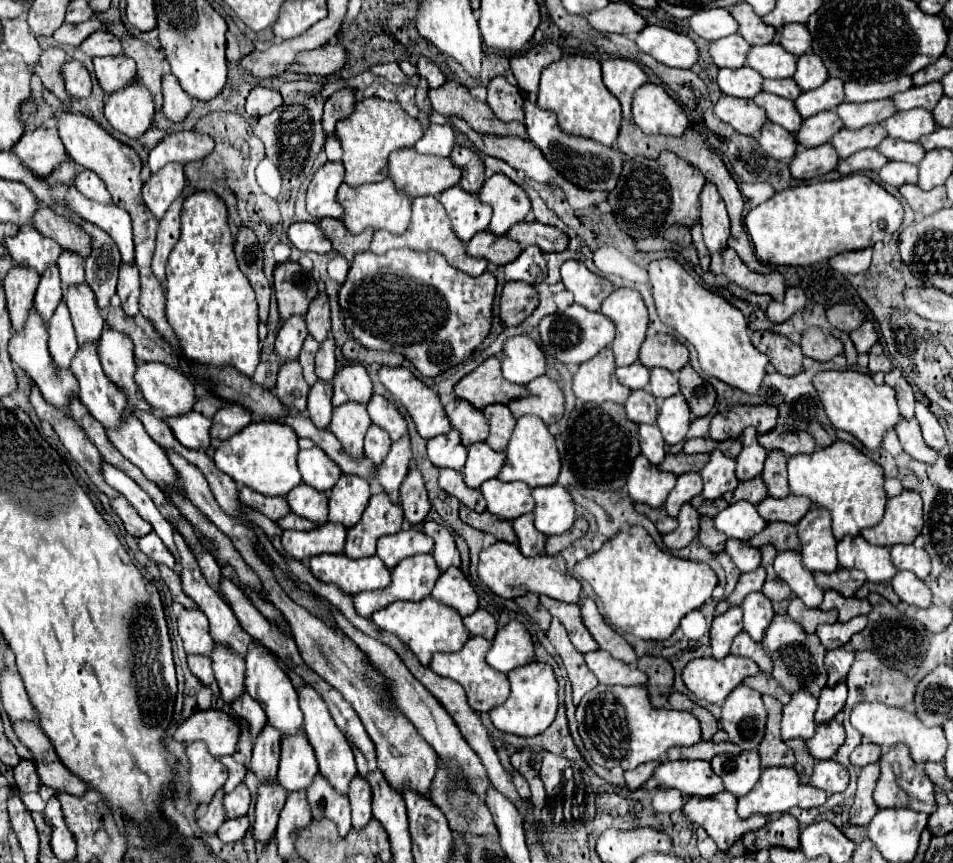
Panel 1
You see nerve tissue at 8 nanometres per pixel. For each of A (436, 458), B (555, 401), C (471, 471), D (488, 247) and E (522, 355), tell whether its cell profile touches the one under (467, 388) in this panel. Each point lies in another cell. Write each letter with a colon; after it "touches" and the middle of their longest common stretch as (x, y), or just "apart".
A: apart
B: touches (521, 397)
C: apart
D: apart
E: touches (505, 378)

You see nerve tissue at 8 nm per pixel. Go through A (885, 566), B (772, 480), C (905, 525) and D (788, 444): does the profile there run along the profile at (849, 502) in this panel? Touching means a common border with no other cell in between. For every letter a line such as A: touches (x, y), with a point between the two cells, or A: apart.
A: touches (848, 535)
B: touches (786, 476)
C: touches (879, 520)
D: touches (802, 454)

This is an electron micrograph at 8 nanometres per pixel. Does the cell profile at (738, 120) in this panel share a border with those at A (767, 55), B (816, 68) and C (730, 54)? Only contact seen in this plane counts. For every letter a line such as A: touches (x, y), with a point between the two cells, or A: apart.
A: apart
B: apart
C: apart

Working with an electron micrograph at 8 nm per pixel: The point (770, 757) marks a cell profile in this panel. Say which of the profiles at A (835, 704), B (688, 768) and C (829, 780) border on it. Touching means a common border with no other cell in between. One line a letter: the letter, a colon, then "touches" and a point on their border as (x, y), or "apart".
A: apart
B: apart
C: apart

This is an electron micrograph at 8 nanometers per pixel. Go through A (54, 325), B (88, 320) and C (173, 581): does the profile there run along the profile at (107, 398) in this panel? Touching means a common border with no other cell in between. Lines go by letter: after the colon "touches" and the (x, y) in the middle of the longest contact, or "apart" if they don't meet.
A: touches (73, 358)
B: touches (87, 346)
C: apart

